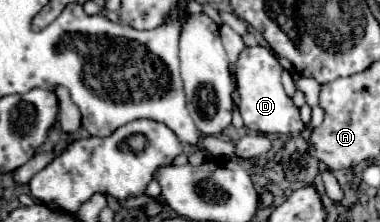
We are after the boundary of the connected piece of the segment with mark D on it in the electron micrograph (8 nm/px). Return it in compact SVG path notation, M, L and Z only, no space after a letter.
M254 46L254 48L244 48L240 52L236 64L236 76L238 76L238 94L240 94L240 114L248 130L260 134L290 134L290 132L302 132L306 128L304 122L300 120L298 108L282 88L280 82L282 70L284 68L280 66L278 58L272 54L270 48Z

